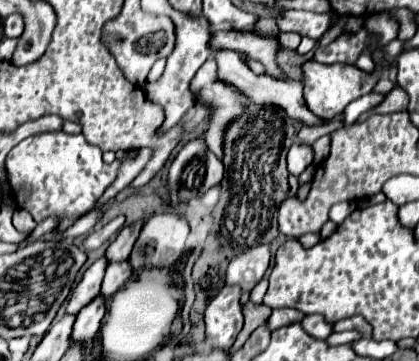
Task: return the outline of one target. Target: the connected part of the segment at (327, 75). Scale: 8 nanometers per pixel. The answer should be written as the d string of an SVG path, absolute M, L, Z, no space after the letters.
M309 59L303 63L303 85L305 85L305 103L307 107L321 119L331 119L339 115L351 101L367 95L373 85L379 81L379 75L383 71L381 65L377 65L375 73L365 73L355 65L323 65L315 59Z

